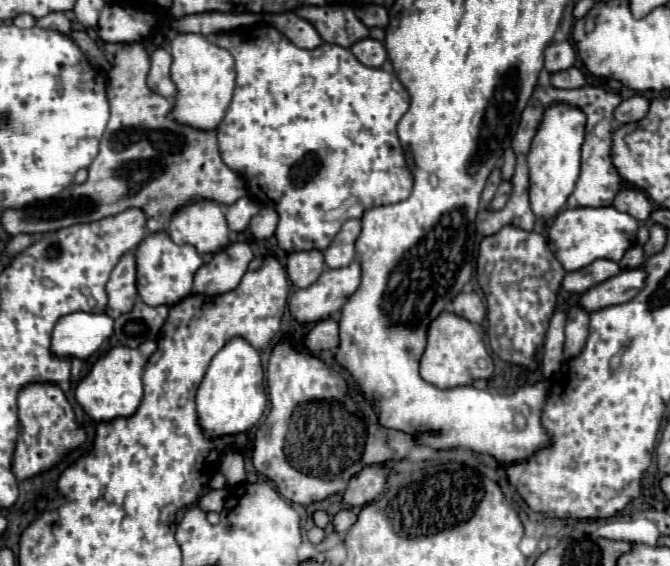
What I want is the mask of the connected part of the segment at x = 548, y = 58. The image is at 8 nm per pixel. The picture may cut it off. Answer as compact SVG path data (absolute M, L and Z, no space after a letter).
M552 42L544 52L544 68L550 74L570 68L574 60L576 60L576 54L570 42Z

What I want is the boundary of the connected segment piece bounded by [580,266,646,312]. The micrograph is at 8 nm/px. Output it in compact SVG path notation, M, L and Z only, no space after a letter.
M642 266L620 270L620 274L616 274L614 278L608 278L606 282L594 286L594 290L588 290L580 298L580 306L586 312L594 312L606 306L624 304L632 300L642 290L644 284L646 284L646 270Z

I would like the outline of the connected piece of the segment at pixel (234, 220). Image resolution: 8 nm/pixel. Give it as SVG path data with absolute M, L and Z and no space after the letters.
M244 196L244 198L240 198L238 202L230 204L230 206L226 208L226 222L228 222L230 230L242 232L242 230L248 226L248 222L252 220L252 216L258 214L258 210L260 210L258 202L254 202L254 200L248 198L248 196Z

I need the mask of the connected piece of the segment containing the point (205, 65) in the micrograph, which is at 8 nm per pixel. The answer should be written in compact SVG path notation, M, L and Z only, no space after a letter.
M178 34L170 42L170 54L172 54L170 76L172 82L176 84L174 110L170 112L170 118L186 126L194 126L196 130L216 130L232 102L236 78L232 54L208 42L200 34Z

